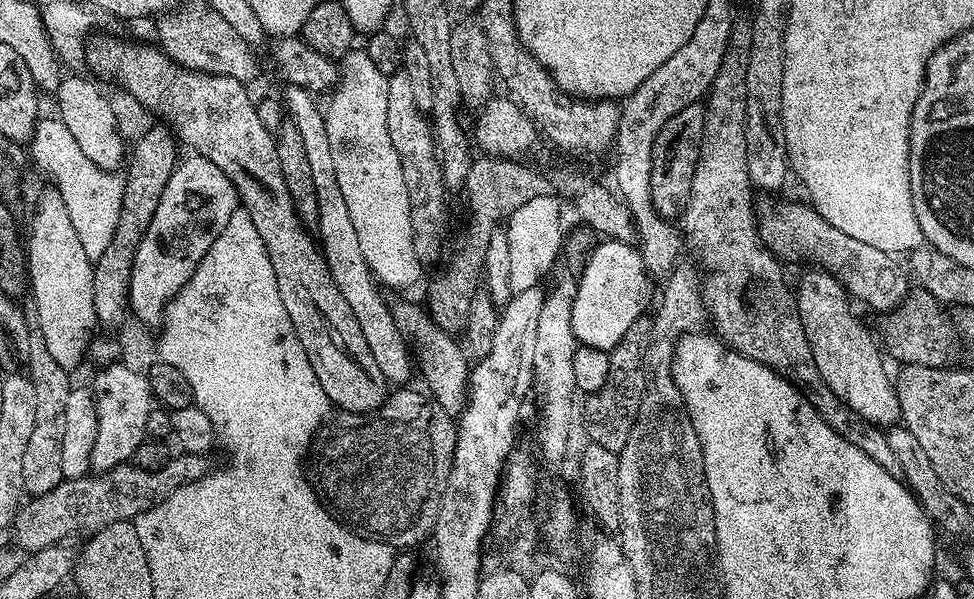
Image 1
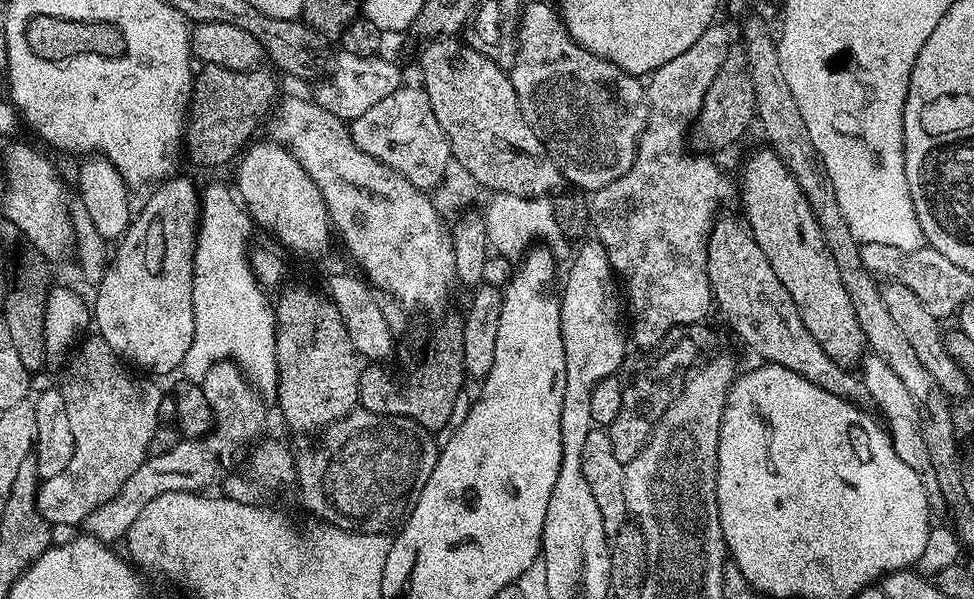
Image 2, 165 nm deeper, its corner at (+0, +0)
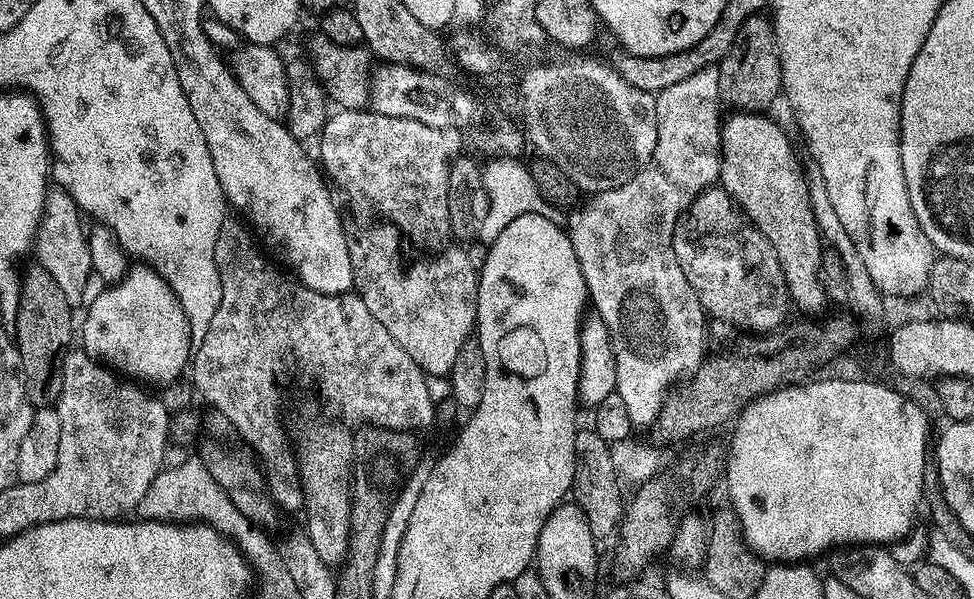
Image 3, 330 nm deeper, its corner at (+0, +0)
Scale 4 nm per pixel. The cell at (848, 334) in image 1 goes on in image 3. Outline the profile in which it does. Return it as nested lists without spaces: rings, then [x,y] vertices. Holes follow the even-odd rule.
[[[758,112],[731,113],[733,116],[720,125],[720,179],[719,187],[723,188],[745,216],[756,225],[757,230],[774,246],[778,254],[778,266],[782,266],[784,287],[788,290],[788,299],[793,305],[801,308],[801,313],[816,314],[826,303],[823,282],[820,277],[820,255],[822,241],[815,224],[814,212],[811,210],[810,196],[807,194],[807,180],[802,160],[796,157],[788,136],[771,120],[771,115]]]

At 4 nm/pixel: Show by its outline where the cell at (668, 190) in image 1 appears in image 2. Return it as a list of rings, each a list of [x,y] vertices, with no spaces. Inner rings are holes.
[[[734,46],[728,51],[726,62],[722,62],[718,74],[714,74],[714,82],[710,82],[710,90],[706,90],[706,98],[702,102],[702,110],[694,125],[694,140],[701,144],[703,151],[712,154],[715,148],[724,148],[727,144],[736,144],[744,136],[748,127],[753,127],[756,120],[756,99],[754,98],[754,82],[750,82],[748,59],[743,47]]]

